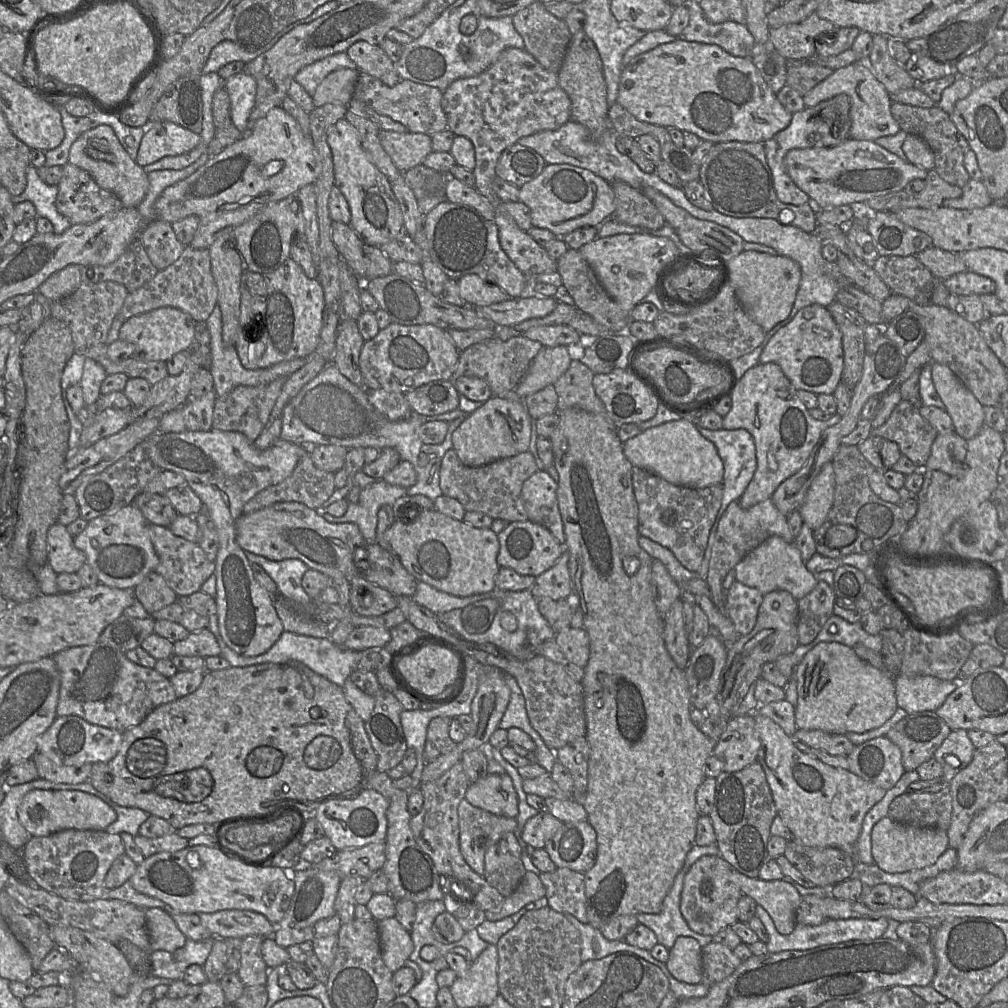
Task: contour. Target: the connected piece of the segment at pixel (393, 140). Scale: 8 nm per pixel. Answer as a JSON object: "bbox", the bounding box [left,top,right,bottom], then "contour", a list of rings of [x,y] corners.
{"bbox":[379,130,433,173],"contour":[[[380,130],[379,140],[395,167],[402,173],[423,164],[423,160],[433,151],[431,137],[427,134]]]}

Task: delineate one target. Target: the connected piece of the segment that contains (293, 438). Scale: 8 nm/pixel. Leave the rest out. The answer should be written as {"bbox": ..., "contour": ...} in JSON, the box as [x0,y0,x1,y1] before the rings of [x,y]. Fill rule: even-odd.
{"bbox":[280,362,471,501],"contour":[[[331,362],[328,363],[315,378],[305,384],[297,395],[295,395],[283,408],[281,414],[282,428],[280,439],[299,445],[307,445],[309,447],[331,444],[346,448],[374,447],[379,450],[382,448],[393,448],[398,452],[401,460],[408,461],[413,465],[417,474],[416,483],[406,490],[406,495],[424,495],[434,501],[437,497],[442,495],[439,484],[441,460],[445,453],[452,449],[452,433],[469,414],[471,413],[464,413],[457,408],[440,415],[425,416],[413,413],[406,420],[390,421],[369,403],[364,387],[355,385],[349,381],[340,373],[335,363]],[[429,421],[446,421],[449,423],[447,435],[442,443],[425,444],[421,441],[419,437],[419,428]],[[421,453],[424,453],[424,455],[431,455],[430,462],[426,466],[422,466],[419,463],[419,456]]]}

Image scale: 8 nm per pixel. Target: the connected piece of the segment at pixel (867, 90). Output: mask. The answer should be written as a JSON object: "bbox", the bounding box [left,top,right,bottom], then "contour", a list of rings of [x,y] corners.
{"bbox":[803,61,901,142],"contour":[[[857,61],[834,70],[830,76],[803,96],[803,102],[806,107],[812,107],[839,94],[846,94],[850,99],[851,128],[849,137],[851,139],[874,142],[880,137],[895,135],[901,130],[890,111],[892,104],[890,94],[877,80],[866,62]]]}

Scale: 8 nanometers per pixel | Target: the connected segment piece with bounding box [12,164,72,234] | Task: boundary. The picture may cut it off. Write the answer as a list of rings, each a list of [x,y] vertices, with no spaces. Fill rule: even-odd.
[[[29,164],[26,169],[26,188],[20,195],[12,196],[12,201],[14,204],[31,202],[36,209],[37,216],[48,219],[53,225],[55,234],[62,234],[72,224],[56,208],[57,193],[58,186],[43,182],[37,169]]]

